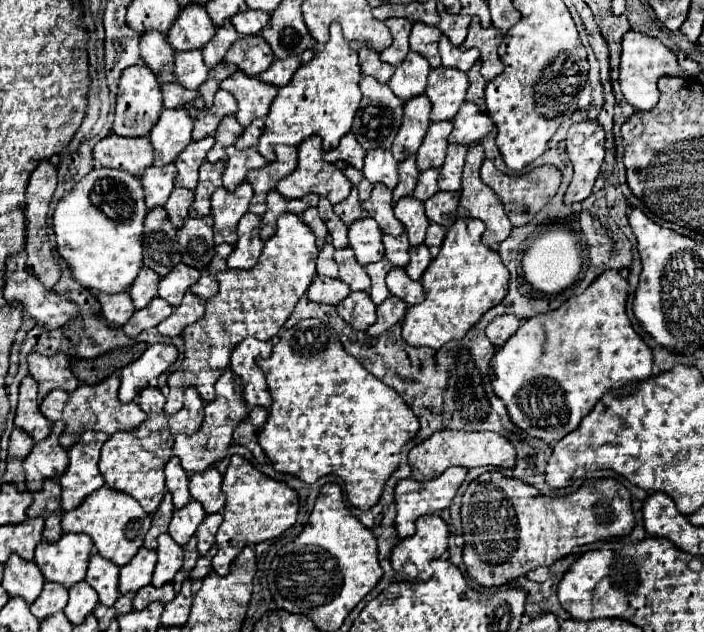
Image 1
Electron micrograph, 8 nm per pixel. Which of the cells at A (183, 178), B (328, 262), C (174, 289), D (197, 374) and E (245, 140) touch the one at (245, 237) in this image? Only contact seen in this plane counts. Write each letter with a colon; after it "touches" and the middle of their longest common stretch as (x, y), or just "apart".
A: apart
B: apart
C: apart
D: touches (253, 265)
E: apart

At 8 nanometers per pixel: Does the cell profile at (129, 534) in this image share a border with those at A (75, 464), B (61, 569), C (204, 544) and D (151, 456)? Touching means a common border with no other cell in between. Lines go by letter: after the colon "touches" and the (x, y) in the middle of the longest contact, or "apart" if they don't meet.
A: touches (83, 498)
B: touches (86, 535)
C: apart
D: touches (131, 496)

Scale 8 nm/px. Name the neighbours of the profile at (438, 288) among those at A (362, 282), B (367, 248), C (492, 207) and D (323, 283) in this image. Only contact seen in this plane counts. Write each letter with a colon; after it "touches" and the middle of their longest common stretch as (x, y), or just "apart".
A: apart
B: apart
C: touches (483, 229)
D: apart

